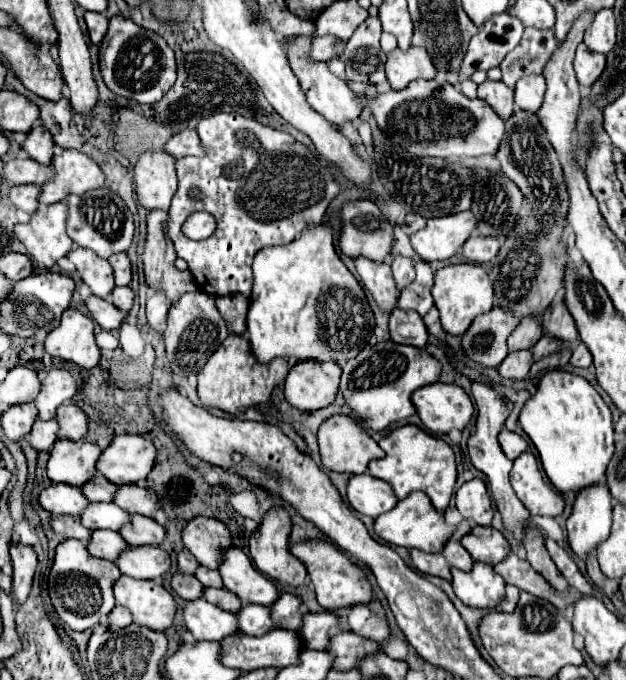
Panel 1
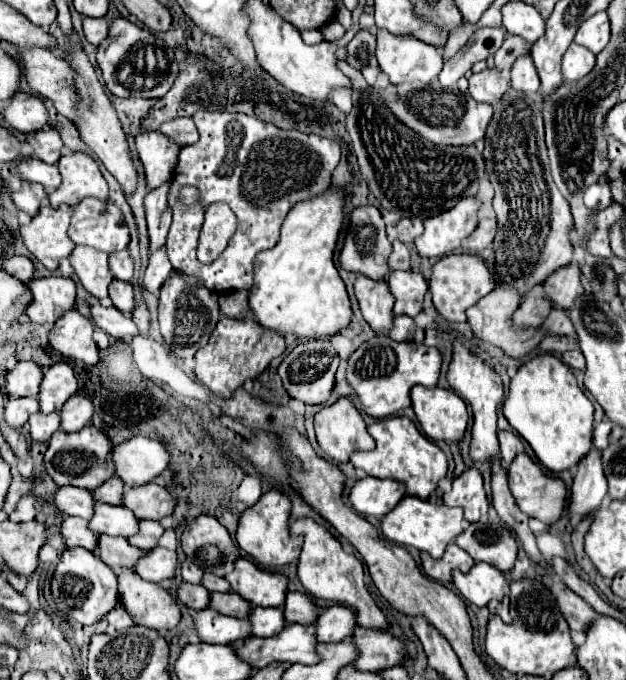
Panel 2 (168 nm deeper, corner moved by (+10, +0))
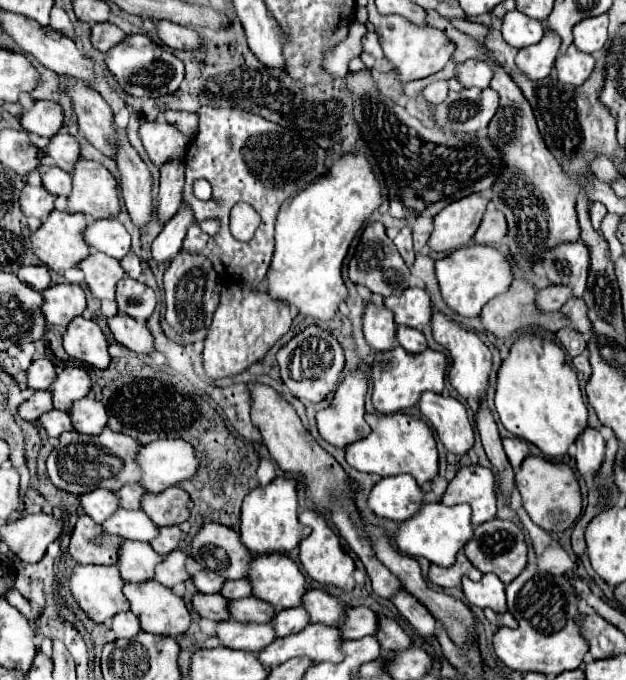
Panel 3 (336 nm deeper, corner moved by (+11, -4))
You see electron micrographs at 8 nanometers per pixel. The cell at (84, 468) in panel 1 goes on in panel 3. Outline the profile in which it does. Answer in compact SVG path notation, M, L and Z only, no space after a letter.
M104 428L98 436L86 436L74 430L64 432L60 436L58 446L48 456L48 476L56 488L66 490L70 494L84 494L94 488L106 488L114 492L128 482L138 482L140 470L134 462L138 446L140 444L134 438L112 432L110 428Z

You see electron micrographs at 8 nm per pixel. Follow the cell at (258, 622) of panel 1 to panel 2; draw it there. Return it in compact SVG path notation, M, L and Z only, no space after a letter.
M255 606L249 614L255 636L273 636L285 628L285 616L281 608L261 608Z

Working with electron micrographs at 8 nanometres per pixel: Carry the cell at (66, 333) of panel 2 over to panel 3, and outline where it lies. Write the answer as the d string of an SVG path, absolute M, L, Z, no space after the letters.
M76 316L66 328L62 344L68 356L86 362L94 368L106 368L110 364L106 336L94 320Z

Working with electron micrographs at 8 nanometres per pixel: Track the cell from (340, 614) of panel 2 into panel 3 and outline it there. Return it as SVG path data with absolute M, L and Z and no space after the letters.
M366 606L346 608L346 618L344 618L344 624L340 628L342 640L358 640L358 638L364 638L368 634L374 634L376 620L378 620L376 614Z

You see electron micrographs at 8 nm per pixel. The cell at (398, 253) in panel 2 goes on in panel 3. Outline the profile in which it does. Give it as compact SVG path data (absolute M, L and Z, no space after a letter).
M402 228L402 230L398 232L398 236L394 238L394 244L396 244L400 256L404 258L406 266L412 266L416 254L414 254L414 250L412 250L412 234L410 234L410 230L408 230L408 228Z

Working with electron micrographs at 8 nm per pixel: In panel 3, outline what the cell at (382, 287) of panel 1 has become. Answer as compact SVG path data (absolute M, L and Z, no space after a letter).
M368 300L364 312L364 336L374 350L392 348L396 342L396 322L392 310L386 306L376 306Z

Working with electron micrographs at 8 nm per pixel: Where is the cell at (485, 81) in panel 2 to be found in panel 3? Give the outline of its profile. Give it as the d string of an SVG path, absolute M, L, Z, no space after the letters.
M466 60L462 64L456 64L458 70L458 82L464 88L488 88L490 80L492 80L492 68L486 62L478 62L478 60Z

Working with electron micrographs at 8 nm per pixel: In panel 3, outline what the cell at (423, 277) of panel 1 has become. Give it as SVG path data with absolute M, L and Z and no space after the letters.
M406 288L398 296L384 298L384 304L392 308L394 320L400 326L412 326L422 330L432 318L430 294L424 288Z

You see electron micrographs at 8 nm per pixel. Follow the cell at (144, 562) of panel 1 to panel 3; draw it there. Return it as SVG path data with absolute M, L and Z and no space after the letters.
M174 550L174 552L166 554L164 560L156 566L154 580L168 586L168 588L172 588L174 584L184 582L186 578L190 578L188 572L186 572L184 562L186 562L186 554L182 550Z

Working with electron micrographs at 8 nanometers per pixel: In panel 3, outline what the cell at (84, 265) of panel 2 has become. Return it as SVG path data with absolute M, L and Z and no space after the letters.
M92 252L78 264L78 268L84 272L86 284L98 300L114 300L116 282L124 278L124 270L120 270L120 262L116 258Z

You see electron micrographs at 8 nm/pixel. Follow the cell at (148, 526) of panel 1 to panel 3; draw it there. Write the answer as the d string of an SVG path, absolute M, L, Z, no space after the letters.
M162 526L158 530L158 536L150 542L154 552L160 556L166 556L168 552L176 550L178 544L180 544L180 528L178 526Z

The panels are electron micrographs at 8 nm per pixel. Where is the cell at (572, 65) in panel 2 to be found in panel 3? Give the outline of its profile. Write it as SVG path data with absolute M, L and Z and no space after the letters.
M570 46L568 52L564 56L556 58L556 74L558 80L564 84L572 84L572 86L580 86L584 84L592 70L594 70L594 56L580 52L576 46Z

